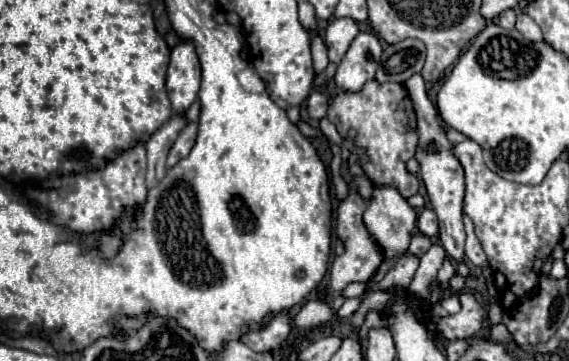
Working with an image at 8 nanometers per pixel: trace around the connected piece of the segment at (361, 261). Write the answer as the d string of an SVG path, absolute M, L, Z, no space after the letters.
M355 188L349 190L349 196L341 202L339 210L337 210L337 234L339 238L345 242L345 252L341 256L337 256L331 264L331 282L329 288L337 290L331 292L333 296L339 296L341 290L345 290L351 282L367 282L379 268L379 264L383 262L383 254L381 250L373 244L373 240L369 238L369 232L365 230L363 224L363 212L367 210L367 202L357 194Z

